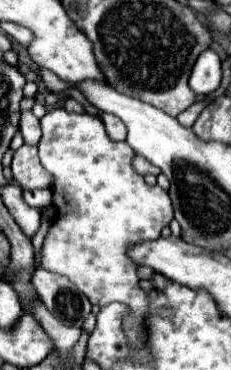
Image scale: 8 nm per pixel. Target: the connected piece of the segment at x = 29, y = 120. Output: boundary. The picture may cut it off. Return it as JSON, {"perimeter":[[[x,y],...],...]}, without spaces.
{"perimeter":[[[23,110],[23,112],[21,112],[19,130],[21,130],[21,134],[23,134],[25,144],[37,144],[37,142],[39,142],[39,138],[41,138],[39,118],[37,118],[31,110]]]}

